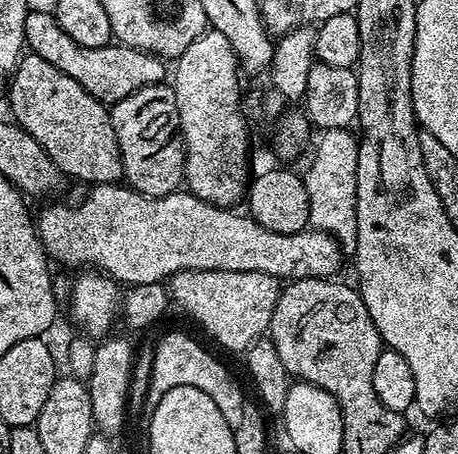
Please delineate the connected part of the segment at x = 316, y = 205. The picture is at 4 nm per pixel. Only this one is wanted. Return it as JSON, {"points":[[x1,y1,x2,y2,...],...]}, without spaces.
{"points":[[350,128,325,129,320,136,311,165,303,173,307,187,309,223,312,228,336,238,342,254,351,257,358,249,360,229,360,217,357,214,358,138]]}

